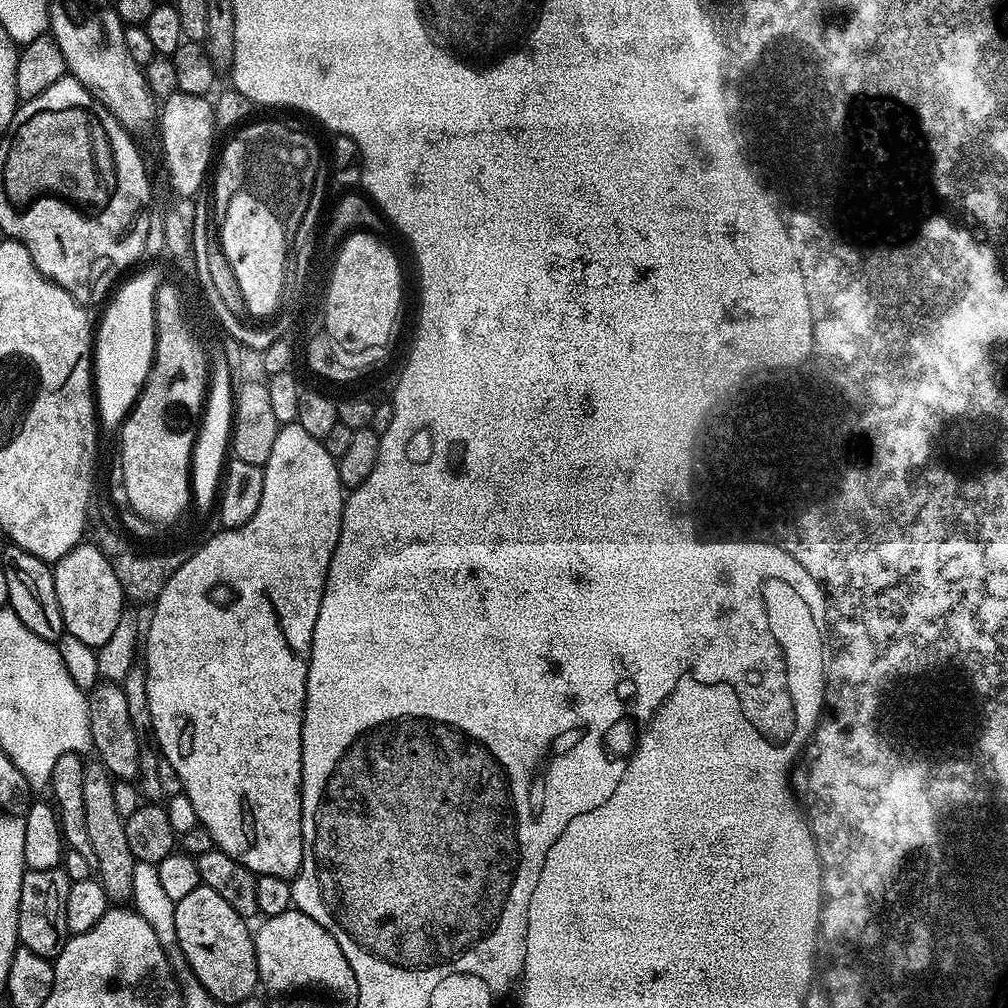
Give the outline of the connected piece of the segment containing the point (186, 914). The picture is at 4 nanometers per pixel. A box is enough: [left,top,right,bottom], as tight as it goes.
[174,884,260,1006]

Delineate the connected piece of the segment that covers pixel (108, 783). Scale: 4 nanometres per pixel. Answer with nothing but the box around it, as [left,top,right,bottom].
[82,763,137,906]

